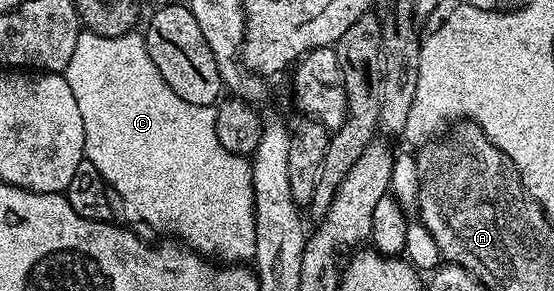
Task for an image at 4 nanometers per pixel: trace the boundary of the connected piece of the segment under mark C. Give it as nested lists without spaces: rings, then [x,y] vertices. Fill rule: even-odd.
[[[80,32],[78,47],[74,47],[74,56],[62,76],[70,83],[82,115],[84,156],[98,167],[111,192],[124,200],[129,214],[132,212],[156,229],[172,228],[187,248],[209,258],[221,257],[224,263],[244,263],[247,257],[255,258],[256,203],[249,158],[232,153],[219,142],[216,105],[186,103],[162,79],[139,32],[117,37]]]

